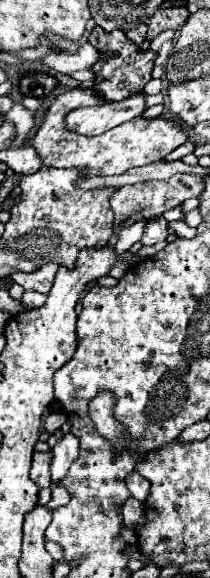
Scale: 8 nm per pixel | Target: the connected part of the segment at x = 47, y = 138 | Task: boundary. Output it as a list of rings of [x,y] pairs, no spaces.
[[[72,89],[62,95],[58,95],[42,115],[42,123],[36,129],[36,133],[26,141],[30,147],[36,149],[38,157],[42,159],[42,167],[80,167],[84,177],[94,175],[122,175],[130,167],[148,165],[162,161],[170,151],[184,145],[188,141],[188,135],[182,131],[182,127],[176,121],[156,117],[156,119],[130,119],[128,123],[122,123],[98,137],[84,137],[74,135],[72,131],[66,131],[66,123],[62,123],[62,115],[70,107],[88,107],[88,105],[102,105],[104,101],[90,93],[90,89]]]

